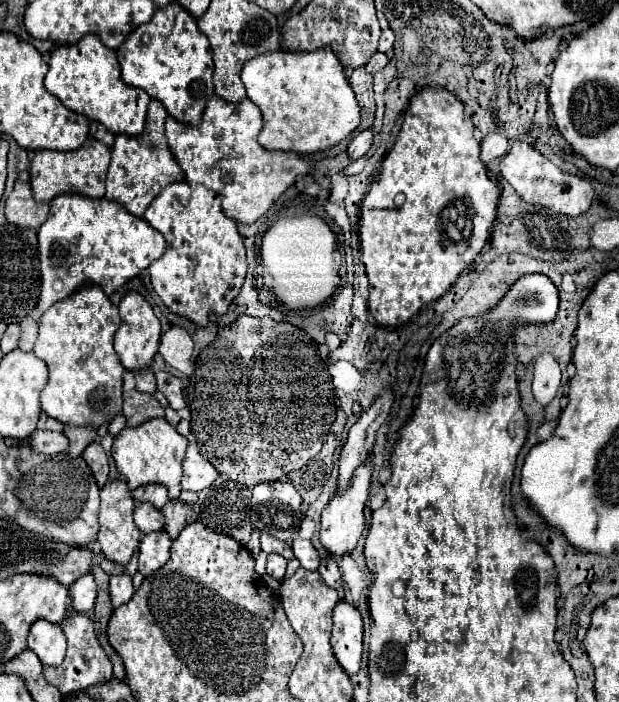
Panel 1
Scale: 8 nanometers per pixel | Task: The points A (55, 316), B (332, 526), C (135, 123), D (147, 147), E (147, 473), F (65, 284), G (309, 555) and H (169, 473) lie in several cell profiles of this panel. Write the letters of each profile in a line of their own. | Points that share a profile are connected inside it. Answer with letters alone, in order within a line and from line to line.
A
B
C
D
E H
F
G

